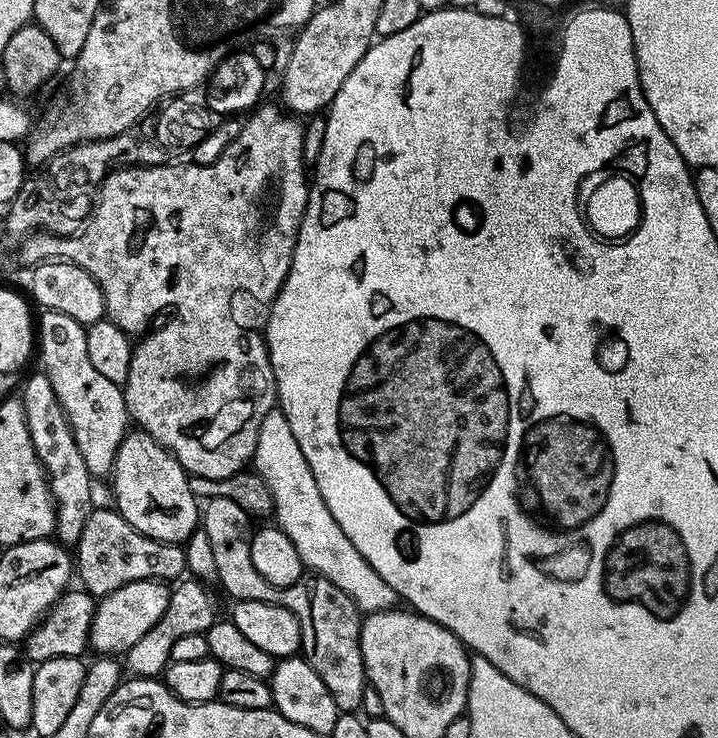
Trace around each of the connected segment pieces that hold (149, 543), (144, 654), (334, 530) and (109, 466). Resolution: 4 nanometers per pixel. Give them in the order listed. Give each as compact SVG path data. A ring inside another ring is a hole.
M93 507L89 511L80 541L74 545L74 568L83 591L99 598L110 589L135 580L176 582L186 572L186 552L179 544L167 544L136 532L115 510ZM173 580L173 581L172 581Z
M184 578L179 581L180 589L171 593L168 605L166 606L166 614L162 614L162 618L158 618L158 622L154 626L150 626L150 630L146 630L146 634L142 634L142 638L138 638L138 642L134 642L134 646L129 648L126 653L126 668L128 668L133 677L136 678L156 678L163 673L168 667L172 651L174 650L174 642L178 642L178 638L183 638L185 634L198 634L199 632L207 633L208 627L214 622L212 616L212 600L208 597L208 592L203 583L195 578Z
M274 406L262 418L262 426L258 430L256 452L250 461L251 467L266 482L273 498L274 524L280 528L286 538L298 550L298 558L302 558L305 569L309 573L326 578L349 596L361 613L380 612L384 608L393 607L398 597L394 589L354 550L354 542L342 534L342 526L334 522L334 514L322 502L322 494L318 494L318 484L314 482L314 474L306 462L306 456L294 442L294 434L290 431L290 422L286 422L286 414Z
M41 311L38 316L38 356L44 363L43 371L64 413L65 421L72 430L72 437L86 462L86 470L92 478L107 477L113 471L116 451L120 448L130 428L128 407L121 385L110 382L98 374L86 354L86 328L74 318L61 312Z

